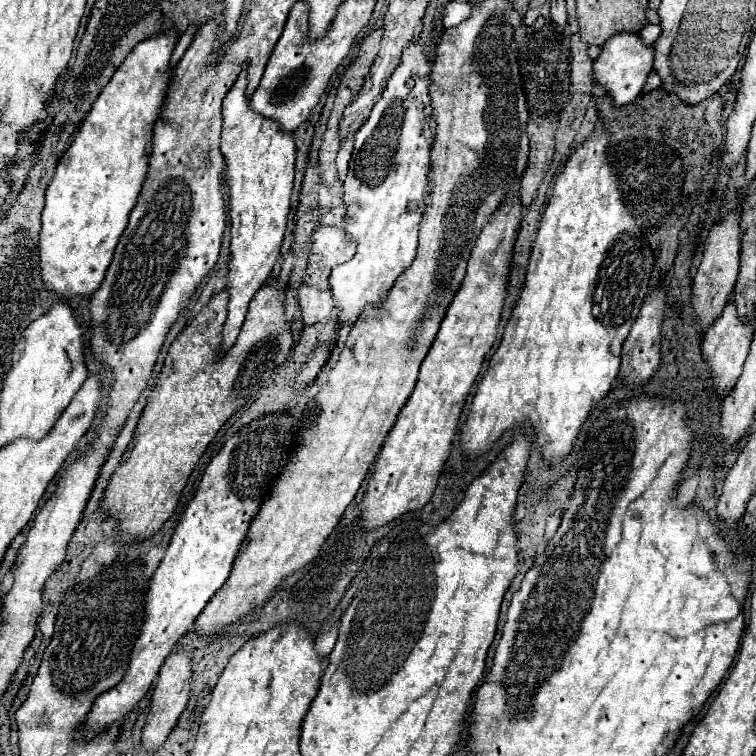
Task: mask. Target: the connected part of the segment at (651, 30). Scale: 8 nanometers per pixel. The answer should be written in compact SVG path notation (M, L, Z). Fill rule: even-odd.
M647 24L641 32L641 38L645 44L653 44L659 36L661 36L661 26L655 26L655 24Z

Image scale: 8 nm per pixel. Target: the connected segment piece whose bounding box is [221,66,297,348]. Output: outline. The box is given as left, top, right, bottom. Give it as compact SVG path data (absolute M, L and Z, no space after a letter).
M247 66L223 100L221 152L227 164L231 194L231 264L229 264L229 314L223 328L223 348L231 348L241 330L253 294L269 278L287 228L295 176L295 138L275 120L257 114L245 94Z

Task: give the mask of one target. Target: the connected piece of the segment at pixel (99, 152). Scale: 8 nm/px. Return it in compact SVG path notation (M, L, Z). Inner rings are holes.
M163 32L161 36L149 36L117 68L113 80L101 90L91 112L83 120L77 136L73 138L67 152L61 156L55 176L45 192L45 208L41 214L41 276L49 290L61 294L63 298L73 298L77 294L91 296L103 282L105 272L111 264L117 240L125 230L129 212L137 202L143 188L149 152L153 146L153 126L159 120L163 102L173 78L173 68L169 64L179 36L177 32Z

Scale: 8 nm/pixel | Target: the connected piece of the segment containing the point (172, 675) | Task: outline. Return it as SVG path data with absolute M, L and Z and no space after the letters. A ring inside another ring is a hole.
M179 648L175 654L169 654L165 664L161 666L159 678L157 678L157 684L155 684L155 690L153 690L151 712L149 712L147 724L143 728L143 746L147 750L157 750L165 742L169 732L175 728L177 718L185 710L185 704L187 704L189 694L191 694L191 674L193 674L191 666L193 666L193 662L191 662L191 656L189 656L187 648Z

